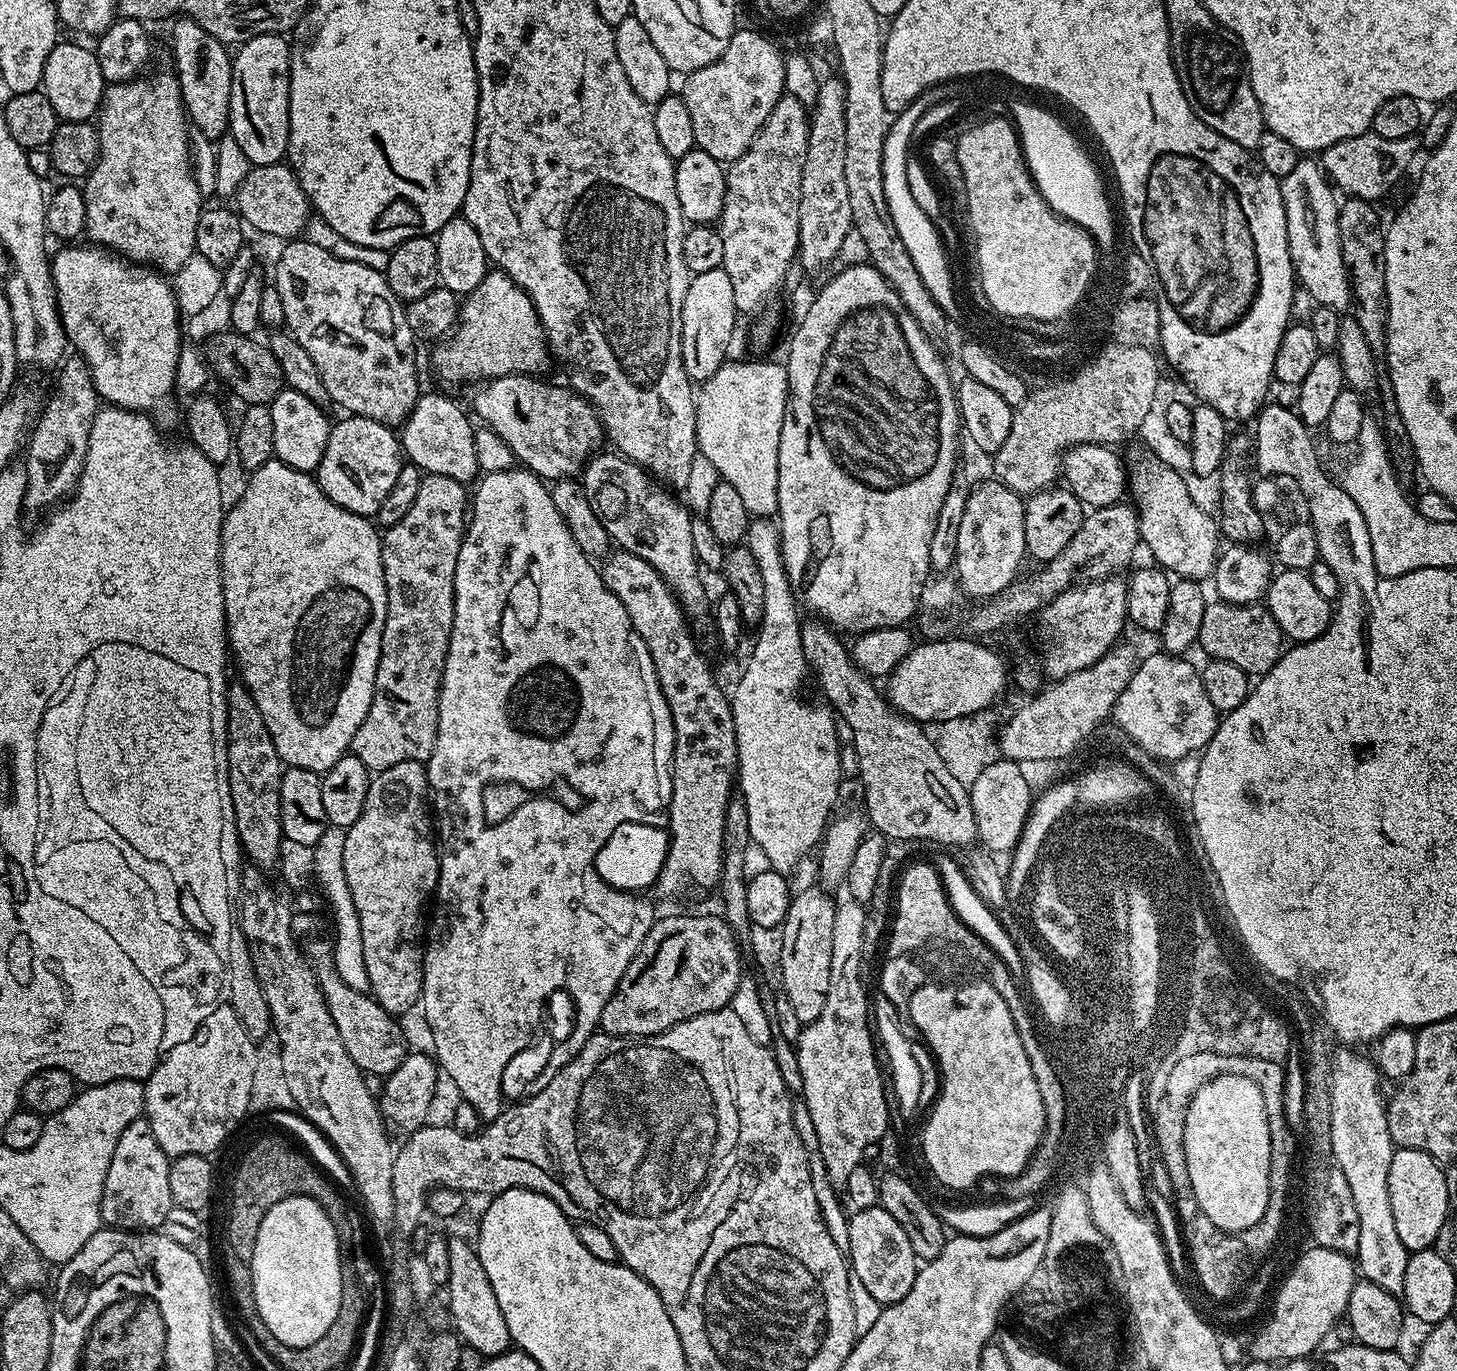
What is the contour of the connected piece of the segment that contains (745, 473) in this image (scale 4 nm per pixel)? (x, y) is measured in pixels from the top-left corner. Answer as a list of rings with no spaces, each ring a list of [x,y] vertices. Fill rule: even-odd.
[[[727,360],[722,367],[719,367],[710,379],[703,381],[696,394],[696,416],[695,416],[695,432],[697,451],[702,453],[715,466],[721,479],[730,482],[734,490],[741,495],[742,502],[746,505],[746,510],[751,517],[754,518],[770,518],[777,513],[778,504],[778,442],[781,440],[782,422],[785,418],[785,406],[788,404],[788,369],[783,363],[766,362],[760,360],[758,362],[750,362],[748,360]]]

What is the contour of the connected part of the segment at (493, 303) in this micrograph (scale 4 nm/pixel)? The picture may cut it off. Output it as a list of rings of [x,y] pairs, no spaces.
[[[499,270],[488,271],[474,291],[460,300],[460,316],[456,319],[456,327],[433,348],[436,349],[432,352],[432,364],[437,374],[448,384],[460,384],[463,380],[487,382],[513,374],[536,374],[547,362],[548,356],[550,360],[550,345],[532,299],[506,273]]]

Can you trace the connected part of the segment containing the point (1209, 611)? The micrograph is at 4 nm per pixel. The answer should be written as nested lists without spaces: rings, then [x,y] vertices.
[[[1219,598],[1213,599],[1202,614],[1202,630],[1198,641],[1204,647],[1205,657],[1234,662],[1249,677],[1259,678],[1266,675],[1280,661],[1286,648],[1284,632],[1274,622],[1274,614],[1263,603],[1228,604]]]

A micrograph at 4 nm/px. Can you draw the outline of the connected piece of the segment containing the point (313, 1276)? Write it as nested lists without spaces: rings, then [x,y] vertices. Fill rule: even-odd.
[[[282,1198],[266,1210],[252,1255],[254,1301],[267,1329],[286,1346],[310,1346],[334,1326],[342,1301],[339,1258],[338,1234],[314,1198]]]

